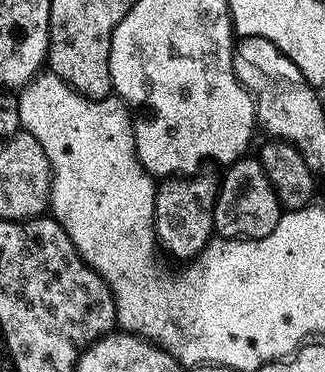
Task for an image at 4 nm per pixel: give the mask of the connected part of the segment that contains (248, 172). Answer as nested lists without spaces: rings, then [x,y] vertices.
[[[244,155],[226,166],[227,173],[215,194],[215,233],[220,237],[234,237],[240,241],[261,239],[277,227],[281,216],[279,196],[258,156]]]

